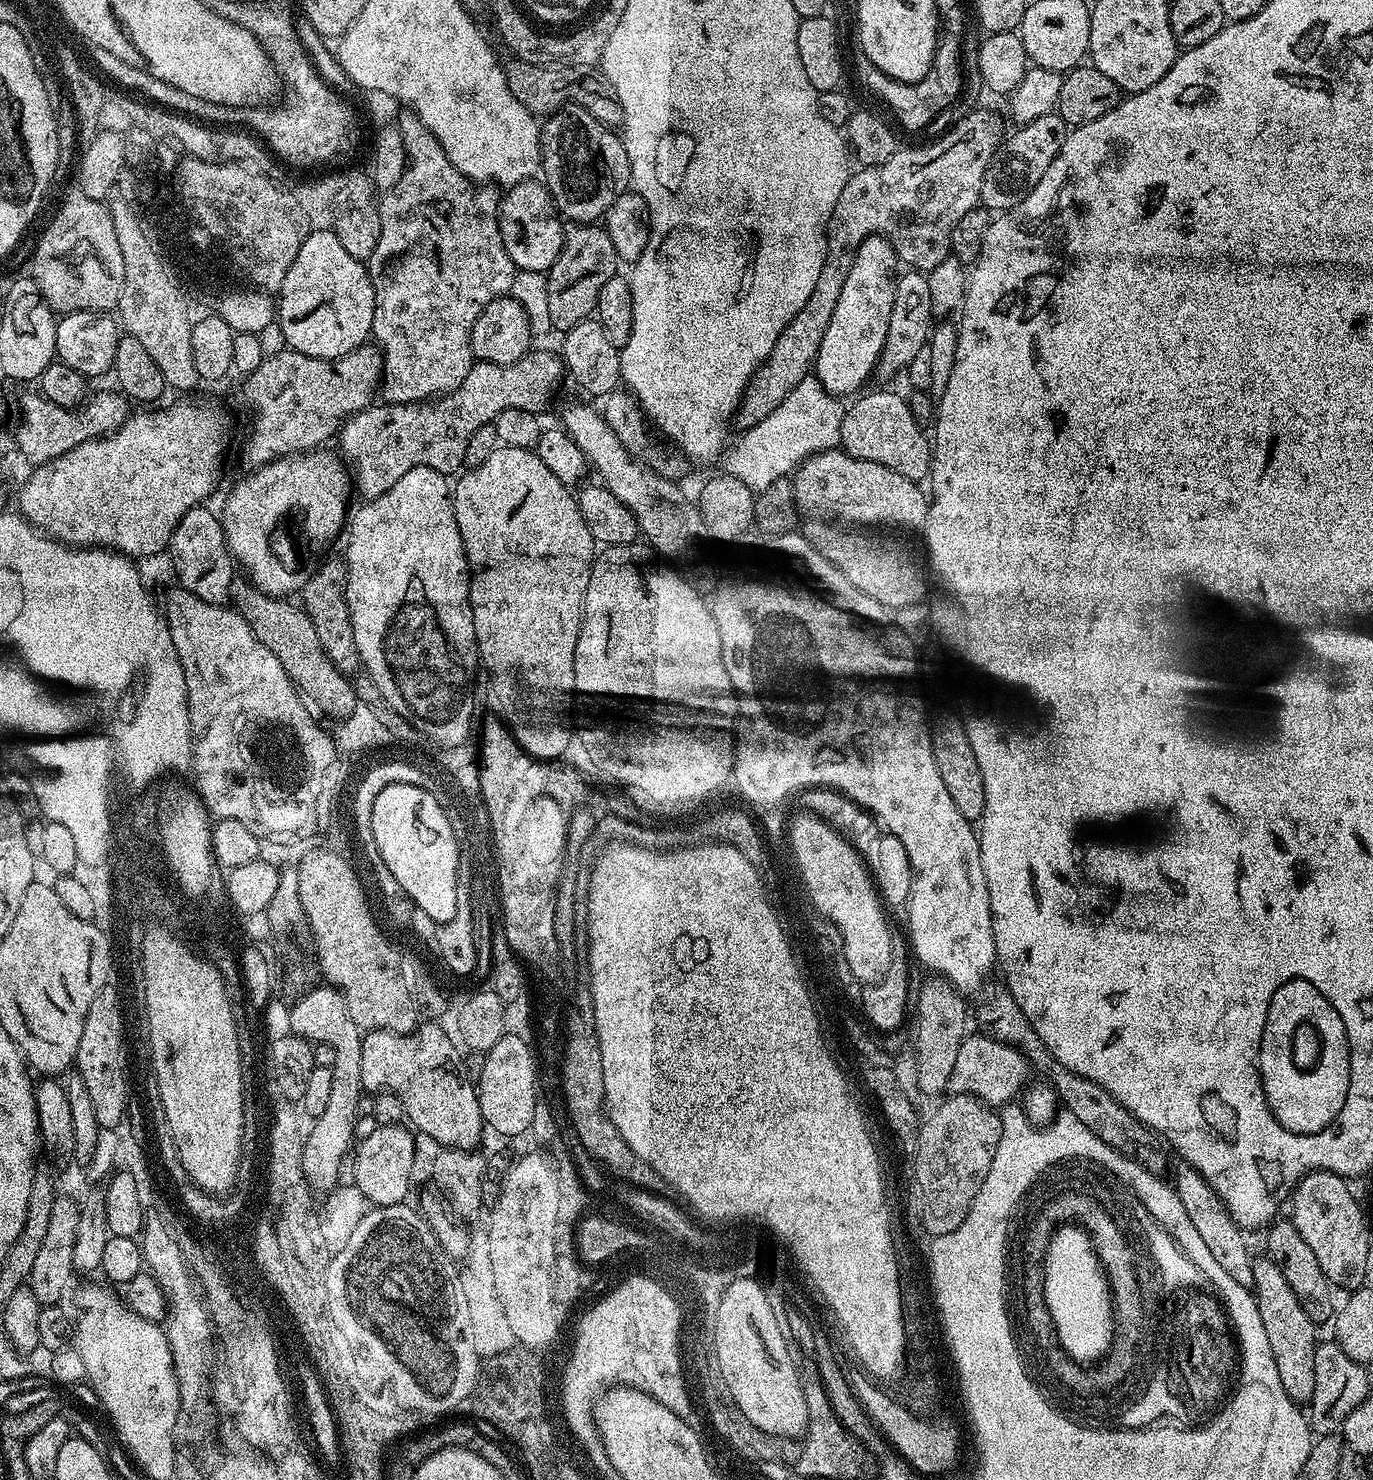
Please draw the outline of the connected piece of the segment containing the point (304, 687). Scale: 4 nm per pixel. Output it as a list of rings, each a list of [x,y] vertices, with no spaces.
[[[247,578],[233,579],[231,603],[242,614],[242,618],[246,618],[246,626],[254,630],[254,638],[258,638],[258,642],[262,642],[262,646],[266,646],[266,650],[270,650],[270,654],[282,662],[286,674],[297,689],[313,705],[316,703],[321,713],[328,708],[348,708],[355,713],[358,697],[353,681],[340,672],[334,662],[330,662],[330,658],[326,658],[326,650],[322,642],[318,642],[318,630],[314,622],[299,603],[292,602],[288,598],[267,596]]]

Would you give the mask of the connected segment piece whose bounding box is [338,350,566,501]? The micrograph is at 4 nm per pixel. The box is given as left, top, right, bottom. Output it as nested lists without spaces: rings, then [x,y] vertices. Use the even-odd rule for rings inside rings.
[[[533,350],[518,362],[513,364],[486,364],[473,363],[470,374],[462,378],[462,382],[453,392],[445,396],[433,399],[431,402],[418,404],[389,404],[376,402],[364,409],[363,412],[355,412],[341,424],[338,431],[340,440],[339,455],[342,457],[353,481],[357,493],[364,495],[365,501],[378,498],[402,478],[410,470],[418,466],[426,466],[430,470],[438,470],[445,474],[459,473],[464,463],[466,454],[466,442],[478,426],[486,426],[495,420],[502,410],[521,408],[531,412],[543,413],[543,408],[552,400],[556,387],[560,384],[560,375],[565,375],[566,369],[561,357],[552,352],[539,352]]]

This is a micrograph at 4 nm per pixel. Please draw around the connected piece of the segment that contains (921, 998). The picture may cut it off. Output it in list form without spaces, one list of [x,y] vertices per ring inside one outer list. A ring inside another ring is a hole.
[[[928,978],[920,988],[920,993],[914,996],[914,1016],[916,1012],[916,1052],[914,1052],[917,1066],[917,1086],[925,1096],[939,1097],[947,1089],[950,1074],[953,1073],[954,1062],[957,1061],[959,1047],[962,1046],[968,1028],[968,1008],[965,997],[953,988],[949,980],[943,978]]]

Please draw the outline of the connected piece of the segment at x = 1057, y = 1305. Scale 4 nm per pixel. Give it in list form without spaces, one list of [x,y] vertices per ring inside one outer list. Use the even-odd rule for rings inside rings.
[[[1060,1232],[1056,1236],[1056,1244],[1052,1244],[1052,1256],[1044,1262],[1044,1292],[1050,1304],[1050,1314],[1056,1316],[1056,1324],[1060,1324],[1060,1340],[1068,1344],[1067,1351],[1076,1352],[1076,1356],[1100,1356],[1104,1352],[1104,1344],[1108,1344],[1108,1292],[1104,1292],[1104,1280],[1100,1280],[1100,1268],[1096,1268],[1096,1260],[1092,1260],[1092,1252],[1088,1252],[1088,1240],[1080,1236],[1080,1232]]]

